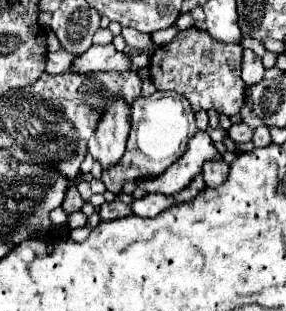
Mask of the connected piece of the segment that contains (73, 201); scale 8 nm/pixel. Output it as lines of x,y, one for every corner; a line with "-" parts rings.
70,186
68,192
66,192
66,198
64,198
64,204
62,204
64,212
66,212
66,214
72,214
72,212
78,212
82,206
84,206
82,196
78,194
76,186

